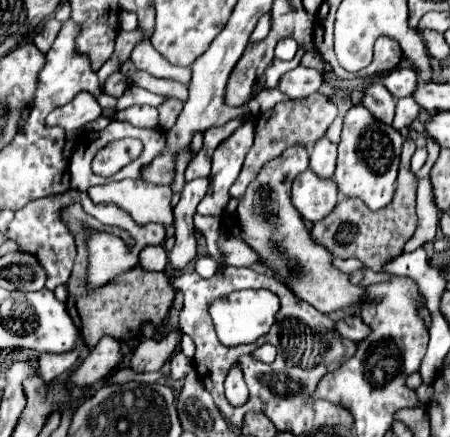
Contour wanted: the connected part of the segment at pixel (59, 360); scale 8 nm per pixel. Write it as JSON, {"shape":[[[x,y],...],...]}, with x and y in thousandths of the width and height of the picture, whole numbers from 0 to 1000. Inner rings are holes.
{"shape":[[[173,769],[169,787],[164,787],[164,796],[156,805],[142,805],[142,810],[89,810],[87,854],[98,874],[107,876],[120,865],[138,860],[151,847],[151,838],[164,838],[173,815],[178,815],[182,792],[187,792],[187,783]]]}

